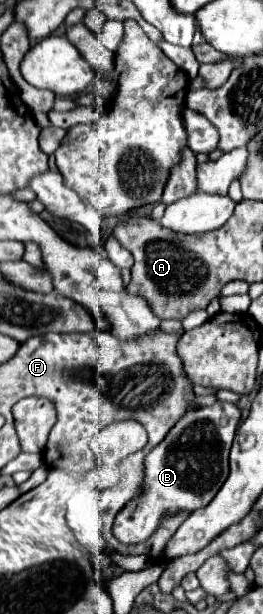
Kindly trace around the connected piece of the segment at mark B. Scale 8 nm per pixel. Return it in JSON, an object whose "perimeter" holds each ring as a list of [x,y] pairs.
{"perimeter":[[[216,401],[210,407],[186,411],[168,435],[144,457],[142,493],[116,515],[112,533],[124,545],[148,541],[162,519],[180,511],[196,511],[214,499],[228,477],[228,453],[242,411],[236,403]]]}

